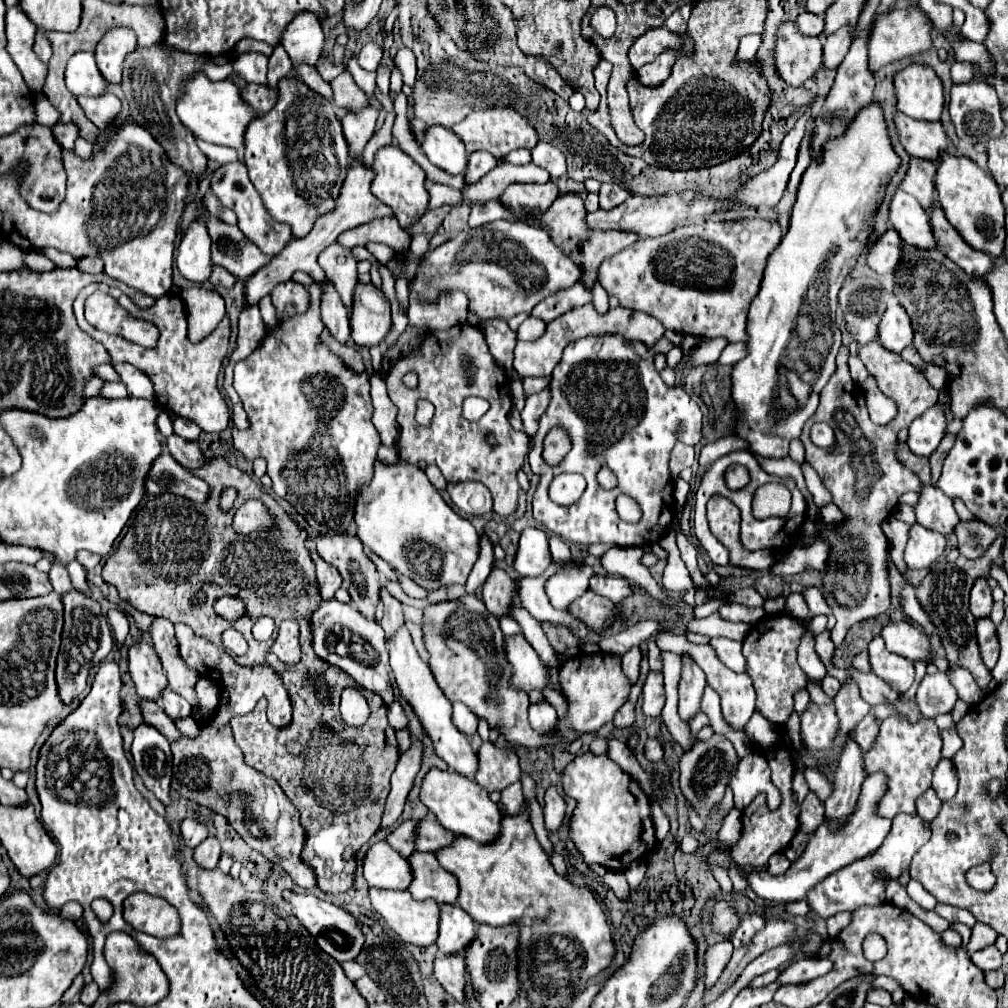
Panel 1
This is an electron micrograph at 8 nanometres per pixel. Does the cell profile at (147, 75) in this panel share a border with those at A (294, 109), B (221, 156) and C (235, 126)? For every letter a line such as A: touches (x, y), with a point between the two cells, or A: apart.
A: apart
B: touches (202, 151)
C: touches (175, 105)

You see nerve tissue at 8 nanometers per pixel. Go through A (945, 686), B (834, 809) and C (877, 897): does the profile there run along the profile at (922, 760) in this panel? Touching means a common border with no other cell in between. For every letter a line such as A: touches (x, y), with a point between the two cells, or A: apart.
A: touches (926, 716)
B: touches (863, 765)
C: touches (904, 813)

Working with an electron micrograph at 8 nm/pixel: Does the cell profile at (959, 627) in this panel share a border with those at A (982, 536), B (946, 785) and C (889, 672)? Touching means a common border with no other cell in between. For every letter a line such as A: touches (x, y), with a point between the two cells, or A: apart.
A: touches (984, 552)
B: apart
C: apart

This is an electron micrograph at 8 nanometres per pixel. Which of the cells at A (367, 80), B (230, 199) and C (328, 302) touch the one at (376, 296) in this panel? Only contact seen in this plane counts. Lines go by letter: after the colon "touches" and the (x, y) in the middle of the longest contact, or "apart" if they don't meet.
A: apart
B: apart
C: touches (350, 328)

